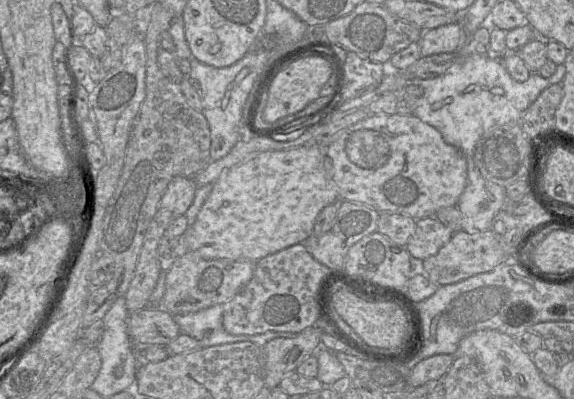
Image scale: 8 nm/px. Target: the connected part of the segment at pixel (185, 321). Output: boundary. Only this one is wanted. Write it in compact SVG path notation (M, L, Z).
M218 304L210 306L203 310L197 312L191 312L181 315L174 315L174 321L178 325L180 332L187 334L194 339L201 342L202 347L216 346L227 343L236 343L236 342L252 342L257 344L254 340L254 337L265 336L271 331L262 333L262 334L253 334L253 335L233 335L228 333L222 325L222 314L223 314L223 305Z

